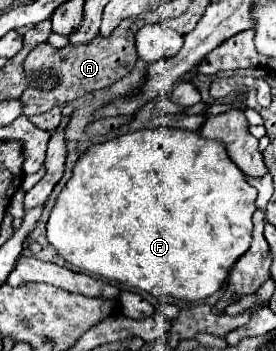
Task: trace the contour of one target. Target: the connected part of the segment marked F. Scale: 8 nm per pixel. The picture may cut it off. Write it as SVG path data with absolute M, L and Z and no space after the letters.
M156 128L156 130L136 130L128 132L120 138L108 140L104 144L92 146L74 166L72 180L64 186L60 192L56 206L52 208L50 220L46 224L48 230L48 242L58 250L58 254L68 260L72 266L78 266L86 272L98 274L102 278L144 290L152 296L172 296L182 302L198 302L220 290L220 286L226 282L232 266L236 260L250 248L252 240L252 214L256 212L254 206L256 200L256 188L248 184L246 176L234 166L234 162L228 158L226 148L218 140L206 140L196 132L190 130L178 130L178 128Z

